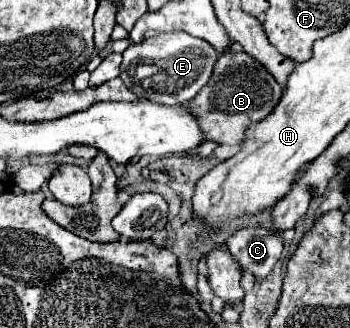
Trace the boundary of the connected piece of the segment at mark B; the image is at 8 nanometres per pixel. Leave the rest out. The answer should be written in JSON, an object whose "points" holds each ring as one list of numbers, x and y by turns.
{"points":[[225,51,225,55,219,55,213,75,209,83,187,103,183,105,187,111,193,111,197,115,197,123,201,123,201,131,205,131,205,139,215,143,227,143,237,145,241,143,245,129,267,117,273,107,277,105,281,97,281,85,253,59,251,55,245,55,245,51]]}

